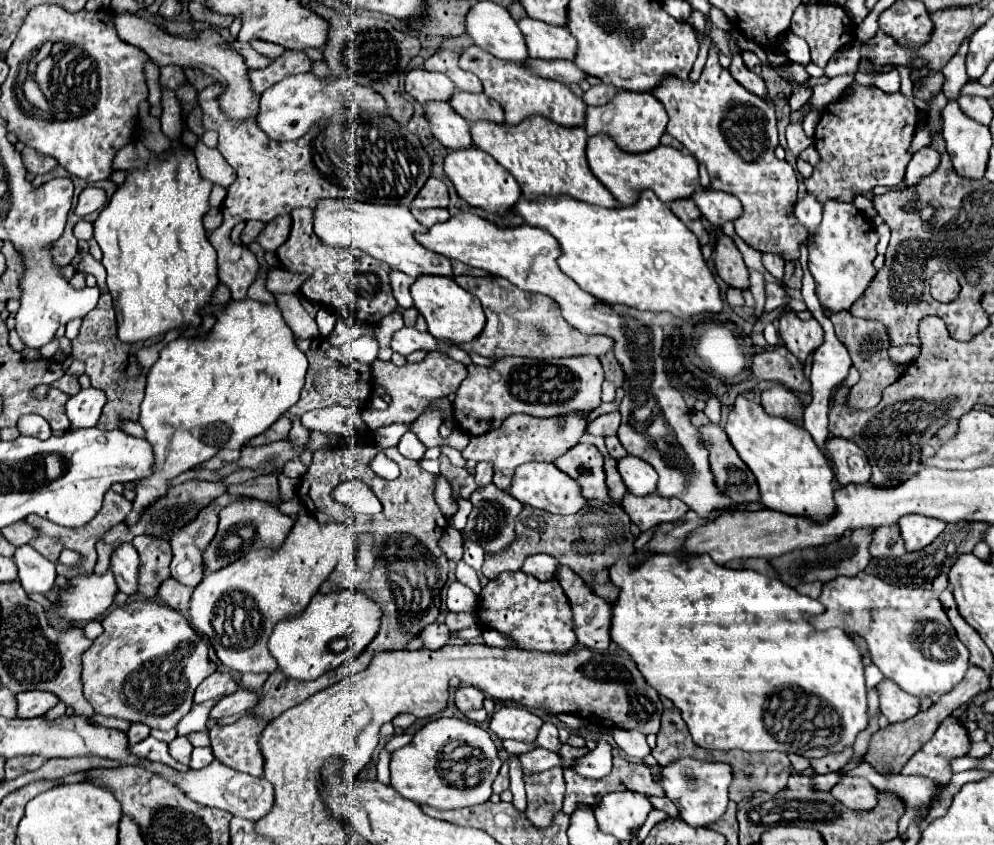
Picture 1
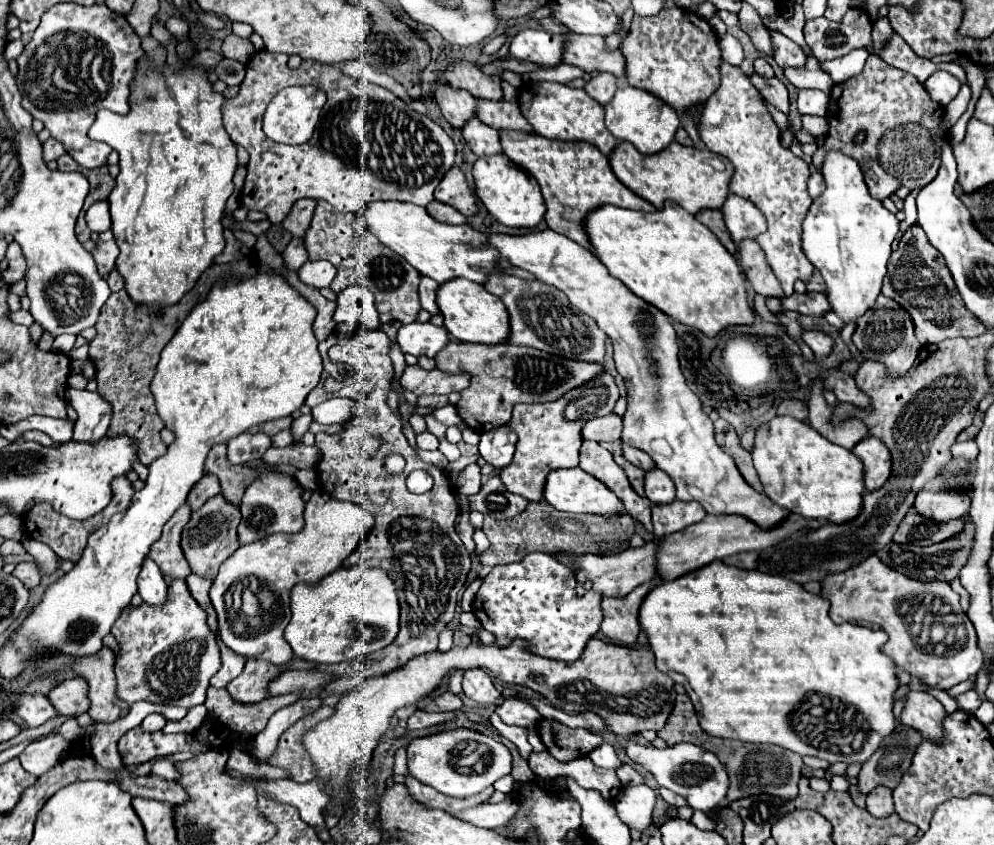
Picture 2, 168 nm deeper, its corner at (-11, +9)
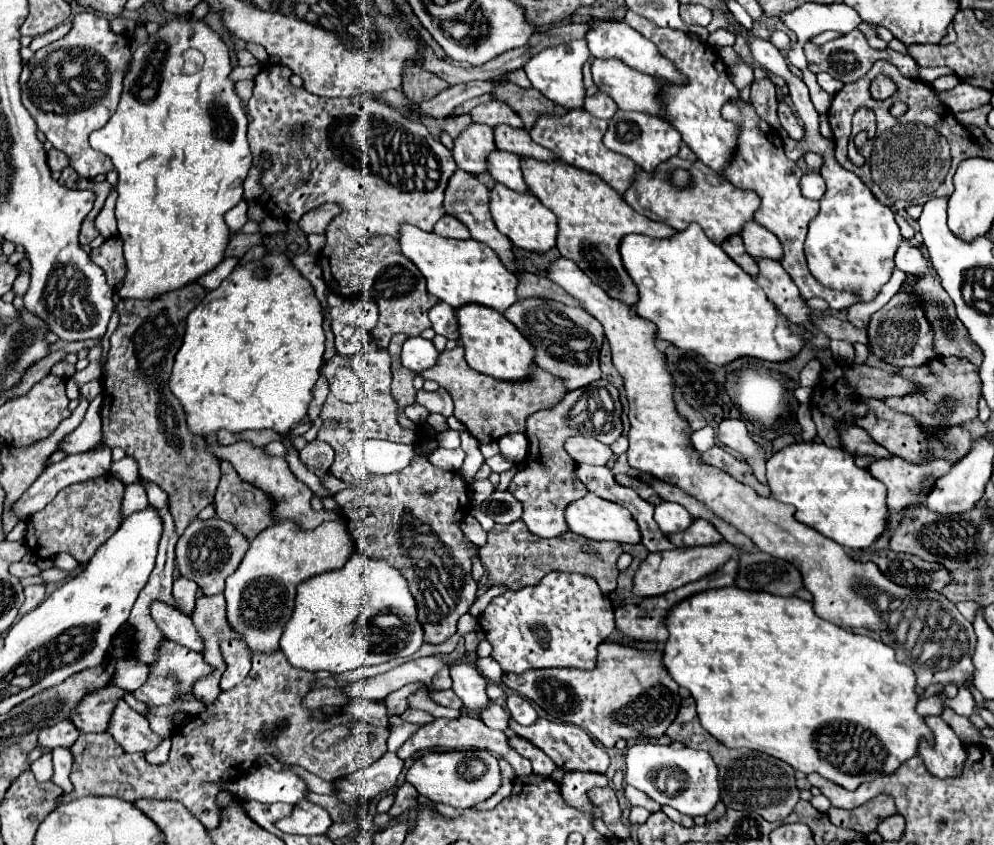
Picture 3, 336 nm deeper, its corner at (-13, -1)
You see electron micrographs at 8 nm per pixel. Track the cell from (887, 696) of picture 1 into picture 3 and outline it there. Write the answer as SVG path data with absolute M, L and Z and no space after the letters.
M927 717L927 725L933 729L935 743L923 743L919 749L919 755L933 773L933 777L945 779L945 777L959 777L963 763L965 763L965 747L955 735L955 731L941 719L941 717Z

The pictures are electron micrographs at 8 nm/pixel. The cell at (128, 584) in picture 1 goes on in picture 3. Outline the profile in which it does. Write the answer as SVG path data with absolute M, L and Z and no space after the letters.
M153 603L151 607L151 617L155 621L155 625L161 629L163 637L169 641L177 641L179 645L203 653L205 643L199 637L191 617L185 617L183 613L179 613L177 609L163 605L163 603Z

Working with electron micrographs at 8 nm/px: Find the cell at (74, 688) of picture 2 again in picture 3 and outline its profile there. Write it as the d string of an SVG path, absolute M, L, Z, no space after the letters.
M107 685L91 695L87 695L79 707L71 713L71 721L75 727L83 733L105 733L109 727L109 715L115 709L117 699L123 699L127 695L125 689Z

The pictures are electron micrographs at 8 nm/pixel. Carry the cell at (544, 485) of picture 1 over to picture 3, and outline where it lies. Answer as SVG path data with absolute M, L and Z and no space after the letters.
M587 493L583 499L573 501L567 509L565 509L565 519L567 525L573 533L593 539L593 541L615 541L615 543L639 543L641 541L641 533L639 533L639 525L633 519L633 515L629 511L625 511L621 505L605 501L601 497L595 497L593 493Z

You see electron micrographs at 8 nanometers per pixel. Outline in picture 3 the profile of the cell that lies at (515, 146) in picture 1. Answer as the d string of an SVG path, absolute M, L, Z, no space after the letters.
M521 157L521 169L529 191L555 213L559 223L557 235L557 249L563 257L571 259L595 285L601 285L609 293L609 297L625 303L627 307L635 309L637 305L637 287L633 285L629 273L621 265L619 243L621 237L629 233L641 233L655 239L673 237L677 229L649 221L647 217L633 211L601 177L581 171L577 167L569 167L563 161L535 161Z

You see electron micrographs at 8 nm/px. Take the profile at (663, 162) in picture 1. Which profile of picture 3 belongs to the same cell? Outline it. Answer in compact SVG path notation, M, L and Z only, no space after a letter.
M671 157L663 165L655 169L655 173L645 173L637 169L637 179L625 193L625 201L641 215L667 223L669 227L683 231L689 223L701 225L705 235L713 239L717 245L725 241L725 237L739 235L745 223L753 221L753 211L759 209L759 197L753 191L737 189L723 175L711 171L701 161L683 161L679 157Z

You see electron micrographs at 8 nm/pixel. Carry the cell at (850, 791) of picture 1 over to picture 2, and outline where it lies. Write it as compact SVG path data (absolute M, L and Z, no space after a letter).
M875 787L875 791L867 793L867 801L865 801L867 811L873 817L885 817L891 815L893 809L893 799L891 799L891 789L887 787Z

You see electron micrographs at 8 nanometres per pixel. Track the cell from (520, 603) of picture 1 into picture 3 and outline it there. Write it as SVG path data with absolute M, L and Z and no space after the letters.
M549 573L537 585L523 587L519 591L507 591L495 597L487 609L479 615L479 625L485 631L485 639L491 643L491 657L501 665L503 673L525 673L529 669L545 667L579 667L593 669L597 663L597 647L613 633L613 603L601 593L599 585L585 575L577 573Z

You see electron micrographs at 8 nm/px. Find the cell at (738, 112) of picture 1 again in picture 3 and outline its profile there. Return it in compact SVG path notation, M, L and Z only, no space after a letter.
M735 101L735 103L727 103L723 107L723 117L727 121L737 121L741 125L741 133L739 133L739 147L737 147L737 155L733 157L731 165L725 169L727 179L739 187L739 189L751 189L757 191L759 199L761 199L761 207L755 213L755 219L759 225L763 225L765 229L769 229L771 233L775 233L785 249L785 257L781 259L783 269L793 277L793 281L797 283L797 287L801 289L801 295L805 299L811 297L821 297L829 303L831 309L841 311L841 309L849 309L851 305L859 303L859 297L855 293L849 291L835 291L829 289L825 285L821 285L807 267L805 261L805 253L803 253L803 241L807 235L807 227L811 223L811 219L817 217L819 213L819 201L805 199L801 195L799 189L799 179L803 175L803 171L799 169L799 165L791 159L787 159L787 155L783 153L783 145L777 137L777 133L769 127L767 121L763 121L751 103L743 103L743 101Z

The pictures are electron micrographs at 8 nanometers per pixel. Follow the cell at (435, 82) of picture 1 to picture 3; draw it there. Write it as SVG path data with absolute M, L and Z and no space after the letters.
M473 123L455 139L453 157L461 171L481 175L487 173L487 157L495 149L497 147L493 141L493 129L489 129L487 125Z

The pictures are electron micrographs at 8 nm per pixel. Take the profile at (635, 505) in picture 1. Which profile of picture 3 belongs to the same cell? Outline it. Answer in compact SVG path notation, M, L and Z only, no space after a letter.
M695 519L693 525L685 533L675 533L669 535L669 541L675 547L701 547L701 545L715 545L721 543L723 537L717 533L717 529L705 521L705 519Z

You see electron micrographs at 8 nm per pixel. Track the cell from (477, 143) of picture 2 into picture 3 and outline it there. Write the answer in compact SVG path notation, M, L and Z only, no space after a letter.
M493 151L489 157L489 173L491 177L517 191L517 193L527 193L527 183L523 179L523 171L521 171L521 161L517 155L507 153L507 151Z

